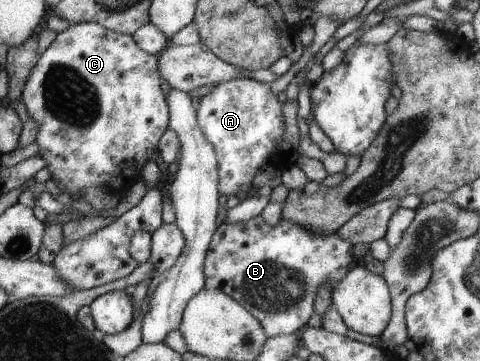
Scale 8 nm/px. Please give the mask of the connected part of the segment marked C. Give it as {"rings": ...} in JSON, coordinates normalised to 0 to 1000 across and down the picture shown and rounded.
{"rings":[[[194,61],[148,66],[140,80],[123,89],[115,100],[115,108],[83,144],[75,177],[58,202],[42,271],[58,313],[58,324],[75,335],[77,352],[71,393],[79,402],[81,432],[94,446],[92,463],[98,465],[98,474],[104,482],[102,496],[113,501],[115,512],[125,524],[123,529],[138,529],[148,546],[152,537],[158,537],[160,551],[173,557],[177,554],[171,543],[171,529],[179,518],[210,518],[238,537],[252,532],[265,535],[273,512],[290,499],[292,468],[308,443],[306,429],[325,413],[331,382],[344,357],[352,357],[346,263],[340,263],[335,255],[331,230],[333,208],[329,199],[325,155],[292,139],[275,100],[219,80]]]}

